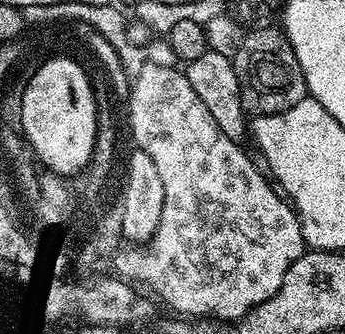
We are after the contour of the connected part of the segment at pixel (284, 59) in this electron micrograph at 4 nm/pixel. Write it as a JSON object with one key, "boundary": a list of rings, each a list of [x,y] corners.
{"boundary":[[[275,27],[248,30],[241,45],[233,52],[243,109],[255,117],[293,109],[293,105],[297,105],[309,95],[307,82],[297,61],[297,53],[293,53],[293,45],[287,40],[286,31]]]}

